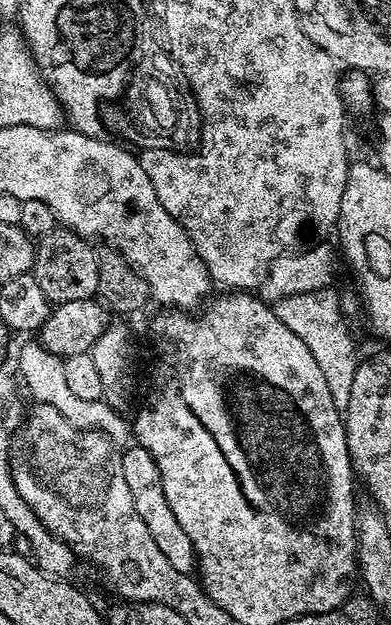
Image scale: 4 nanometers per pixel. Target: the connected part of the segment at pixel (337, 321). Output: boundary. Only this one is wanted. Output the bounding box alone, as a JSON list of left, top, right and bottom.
[274,288,359,413]

